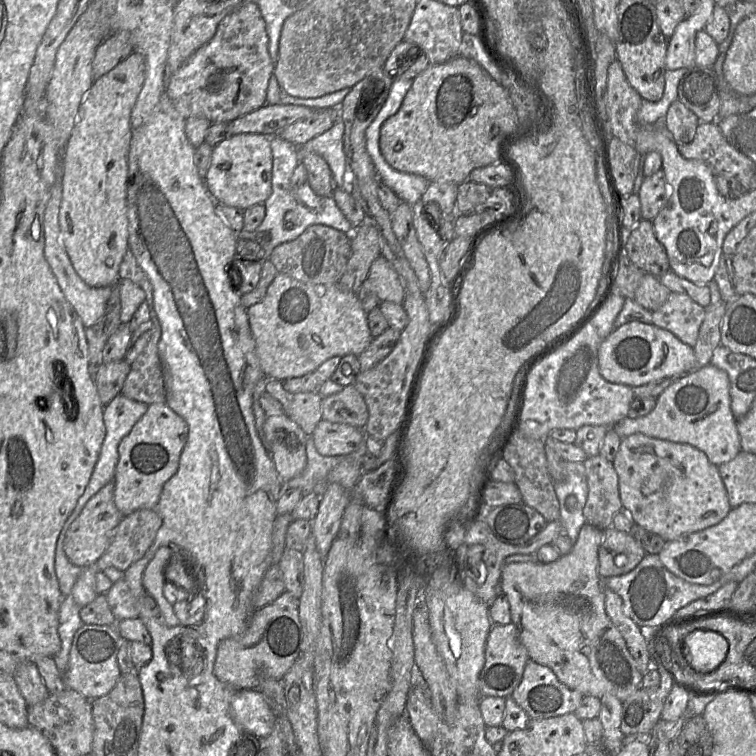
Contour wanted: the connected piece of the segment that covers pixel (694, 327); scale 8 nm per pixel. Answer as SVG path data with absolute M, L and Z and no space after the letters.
M671 292L666 302L652 312L652 324L674 334L681 342L695 346L705 308L686 294Z

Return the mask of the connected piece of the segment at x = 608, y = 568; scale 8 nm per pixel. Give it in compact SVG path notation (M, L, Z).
M609 527L603 530L597 572L601 579L627 574L640 563L645 554L629 533Z

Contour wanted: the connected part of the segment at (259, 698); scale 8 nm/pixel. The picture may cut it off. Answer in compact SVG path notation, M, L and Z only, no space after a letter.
M241 689L234 696L230 710L243 731L257 737L268 736L274 727L275 715L259 689Z

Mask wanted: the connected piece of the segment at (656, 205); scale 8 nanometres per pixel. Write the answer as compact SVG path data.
M662 169L651 176L644 176L638 194L642 219L653 221L661 209L667 204L670 195L671 186L667 182Z

